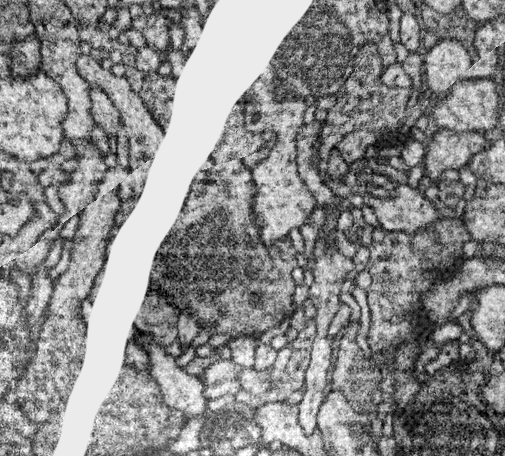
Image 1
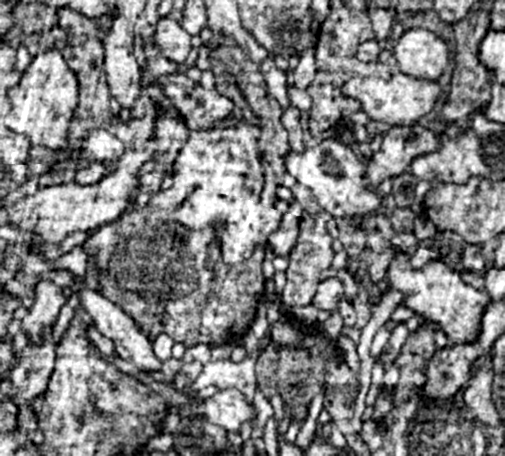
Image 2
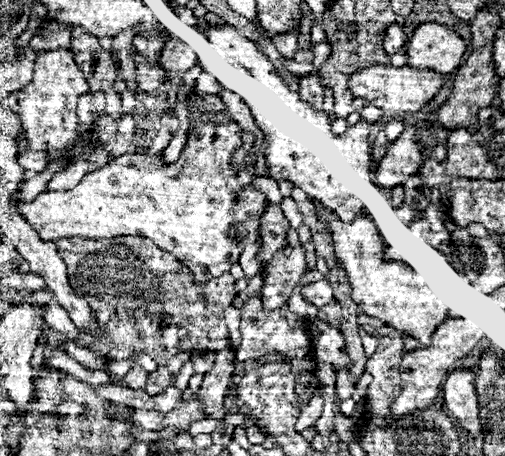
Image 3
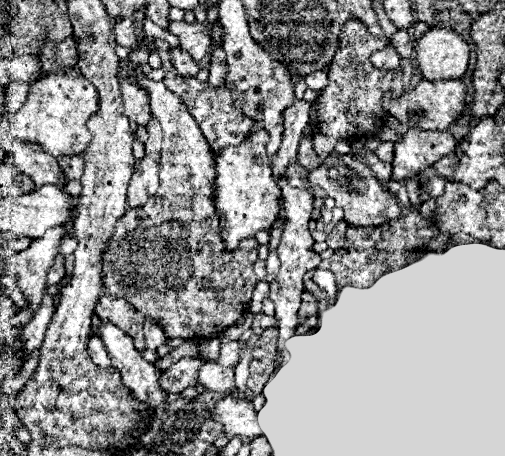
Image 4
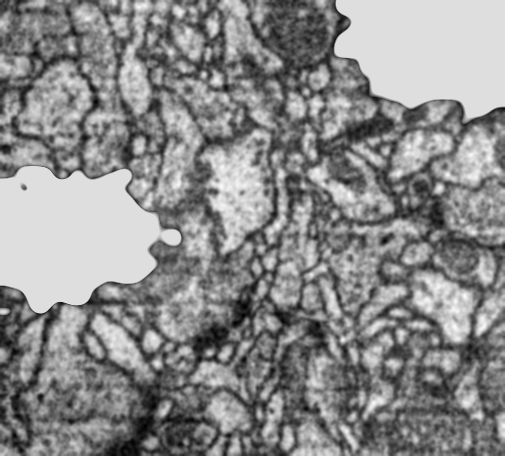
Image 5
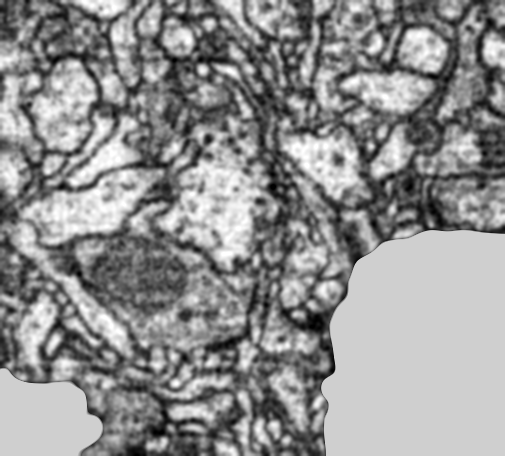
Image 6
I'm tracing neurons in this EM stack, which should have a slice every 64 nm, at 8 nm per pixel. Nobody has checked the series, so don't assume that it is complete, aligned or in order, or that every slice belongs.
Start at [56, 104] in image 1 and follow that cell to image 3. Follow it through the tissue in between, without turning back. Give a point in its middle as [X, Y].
[48, 108]

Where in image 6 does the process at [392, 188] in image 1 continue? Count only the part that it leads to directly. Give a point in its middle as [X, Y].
[336, 165]

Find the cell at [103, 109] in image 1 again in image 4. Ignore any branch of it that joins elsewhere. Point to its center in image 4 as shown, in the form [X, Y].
[137, 107]

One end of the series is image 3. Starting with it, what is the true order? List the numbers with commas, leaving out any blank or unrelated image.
3, 6, 2, 5, 4, 1

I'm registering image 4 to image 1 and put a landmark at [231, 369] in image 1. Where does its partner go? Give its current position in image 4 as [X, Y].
[196, 366]

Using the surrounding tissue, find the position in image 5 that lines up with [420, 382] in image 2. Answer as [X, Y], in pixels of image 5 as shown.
[407, 380]

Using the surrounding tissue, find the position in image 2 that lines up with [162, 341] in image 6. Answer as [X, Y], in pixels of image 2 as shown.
[167, 336]

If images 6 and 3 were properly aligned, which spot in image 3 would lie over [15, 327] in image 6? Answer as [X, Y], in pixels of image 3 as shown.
[2, 326]

